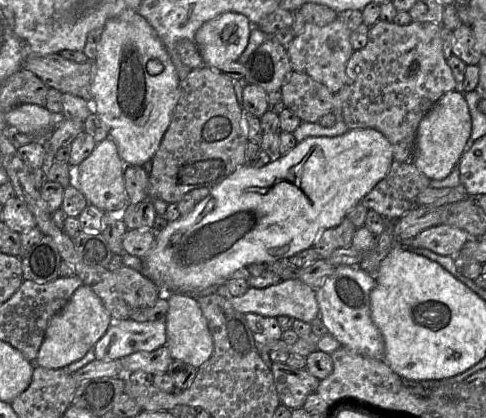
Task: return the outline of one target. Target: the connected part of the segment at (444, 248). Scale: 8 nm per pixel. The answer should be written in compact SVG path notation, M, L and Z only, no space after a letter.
M439 224L421 231L407 248L425 248L432 252L457 258L457 253L469 241L467 232L448 224Z

